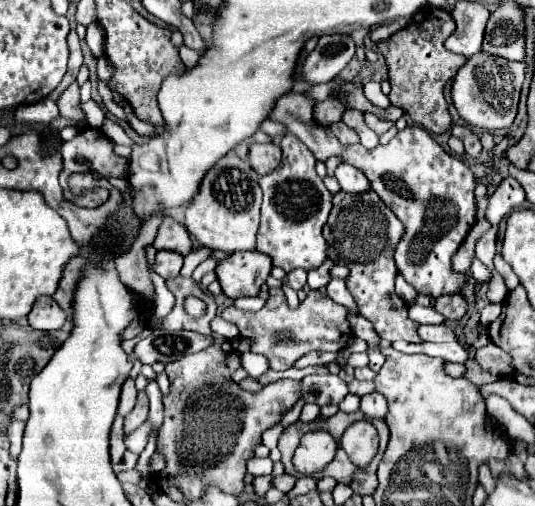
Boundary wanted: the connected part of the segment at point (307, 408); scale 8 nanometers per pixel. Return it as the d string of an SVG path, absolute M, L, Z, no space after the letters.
M304 404L302 412L300 412L300 422L308 424L308 422L316 420L318 416L320 416L320 406L316 406L316 404Z

